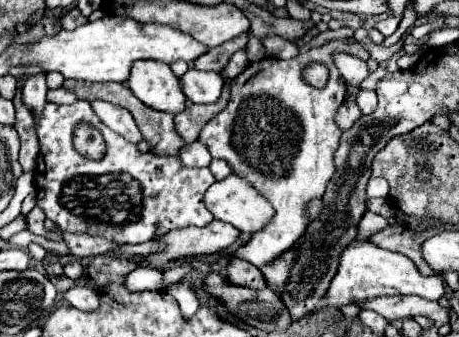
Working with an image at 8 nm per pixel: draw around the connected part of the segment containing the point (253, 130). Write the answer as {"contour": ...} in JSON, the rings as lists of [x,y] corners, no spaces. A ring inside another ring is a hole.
{"contour":[[[354,38],[331,40],[321,47],[293,59],[253,61],[243,73],[231,79],[231,97],[227,107],[217,113],[201,131],[203,141],[215,159],[229,163],[235,175],[249,181],[275,209],[275,215],[265,223],[263,231],[251,235],[233,257],[249,261],[255,267],[263,267],[275,261],[283,251],[303,237],[307,223],[307,205],[311,199],[321,197],[327,181],[335,173],[333,153],[339,147],[341,129],[335,123],[335,113],[345,101],[345,87],[337,83],[339,71],[331,61],[331,53],[349,53],[367,61],[369,53]],[[309,63],[323,63],[329,69],[329,81],[323,89],[317,89],[303,79],[303,71]]]}

